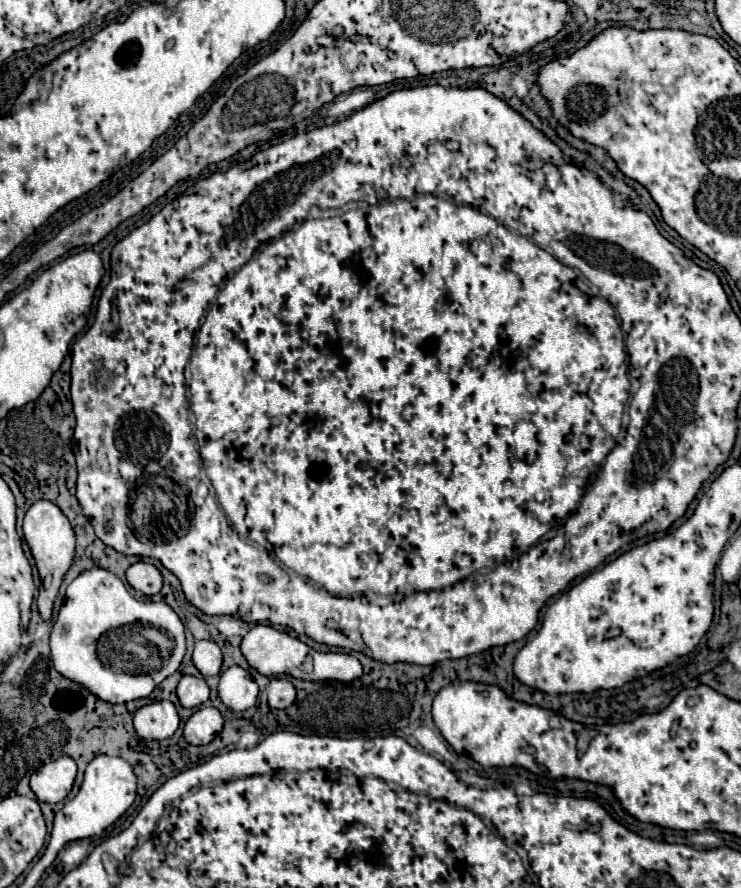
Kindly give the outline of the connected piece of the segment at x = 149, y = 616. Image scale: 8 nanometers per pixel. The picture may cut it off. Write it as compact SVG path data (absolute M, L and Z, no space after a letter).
M92 567L82 571L66 587L64 605L58 611L50 633L50 651L54 669L62 677L76 681L80 687L88 689L106 703L128 703L148 697L158 683L178 669L186 653L186 637L180 617L164 601L136 599L130 591L126 591L124 583L114 573Z

